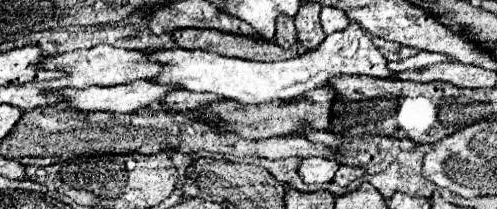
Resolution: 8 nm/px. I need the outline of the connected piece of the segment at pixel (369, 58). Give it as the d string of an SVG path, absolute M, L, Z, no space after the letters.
M350 23L344 31L336 31L328 35L316 49L306 51L304 55L276 61L276 63L258 63L258 61L244 61L234 57L222 57L216 53L206 53L200 49L180 49L172 47L158 47L152 49L152 57L156 63L164 63L164 71L152 79L154 83L174 83L178 89L186 91L206 91L222 95L224 99L234 99L238 103L276 103L276 101L290 101L300 97L310 89L324 87L330 77L334 75L368 75L368 77L388 77L390 69L386 67L386 59L372 43L370 35L358 25Z

